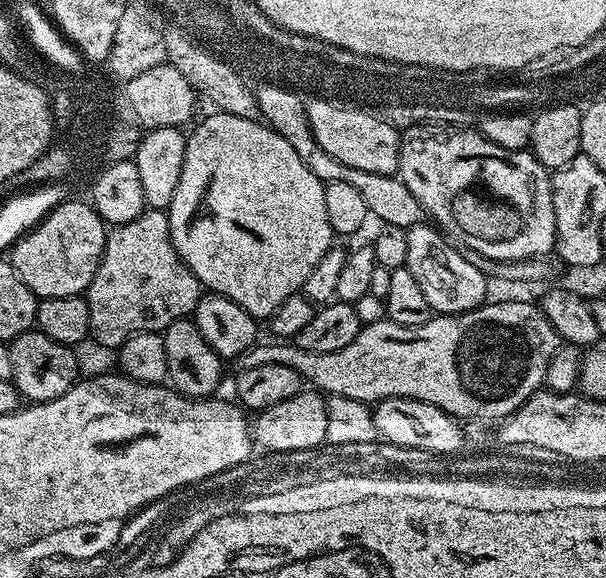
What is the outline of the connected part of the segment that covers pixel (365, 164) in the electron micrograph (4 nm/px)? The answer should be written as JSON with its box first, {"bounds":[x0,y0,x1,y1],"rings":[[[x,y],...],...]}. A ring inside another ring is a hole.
{"bounds":[305,98,401,176],"rings":[[[329,98],[309,100],[305,113],[315,134],[315,142],[327,150],[343,166],[355,166],[355,170],[367,170],[371,174],[391,176],[397,172],[399,154],[401,153],[401,132],[374,118],[371,111],[364,107],[336,108]]]}

